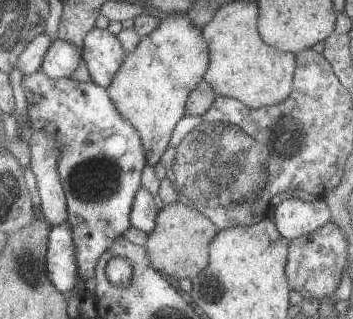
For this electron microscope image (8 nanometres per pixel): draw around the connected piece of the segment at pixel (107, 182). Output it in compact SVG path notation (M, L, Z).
M36 72L24 76L24 90L29 104L28 112L34 128L44 128L54 131L56 140L62 152L59 172L67 193L69 224L72 226L77 261L79 262L79 278L76 293L83 297L96 297L96 266L100 258L112 248L112 244L128 233L133 226L131 222L132 210L137 193L143 188L143 171L148 165L148 152L144 148L140 132L130 120L126 120L108 90L94 82L79 82L71 77L54 79L46 72Z

